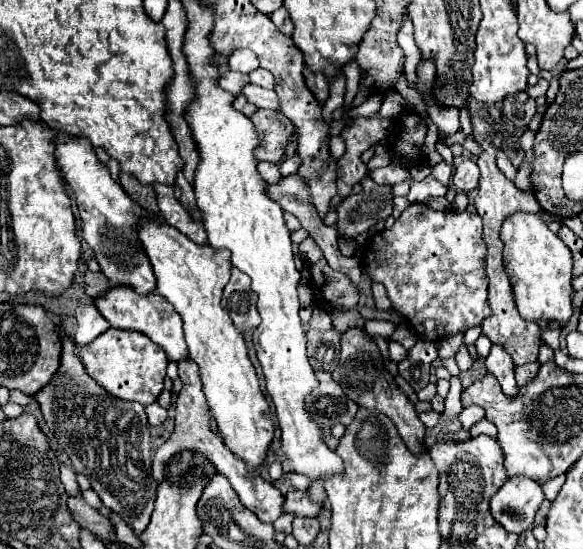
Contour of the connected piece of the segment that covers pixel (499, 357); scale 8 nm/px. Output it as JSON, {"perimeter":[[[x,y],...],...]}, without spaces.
{"perimeter":[[[495,344],[489,352],[489,356],[485,358],[485,366],[487,366],[487,372],[499,380],[503,394],[509,398],[515,398],[519,392],[519,386],[515,382],[515,372],[513,372],[515,366],[513,366],[513,360],[509,358],[509,354],[501,346]]]}

